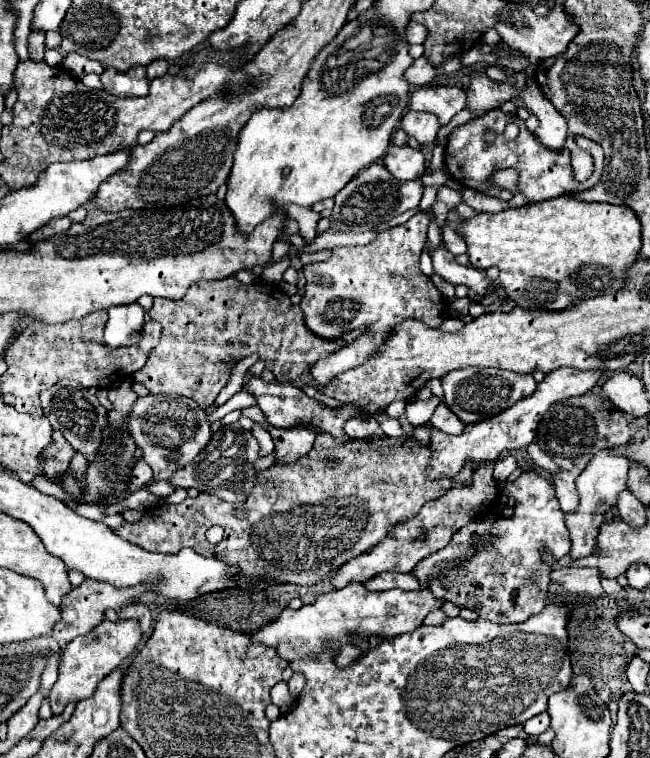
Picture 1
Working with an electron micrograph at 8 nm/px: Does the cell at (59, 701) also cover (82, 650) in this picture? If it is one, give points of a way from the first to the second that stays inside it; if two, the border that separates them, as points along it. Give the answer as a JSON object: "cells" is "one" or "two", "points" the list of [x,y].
{"cells":"one","points":[[79,674]]}

